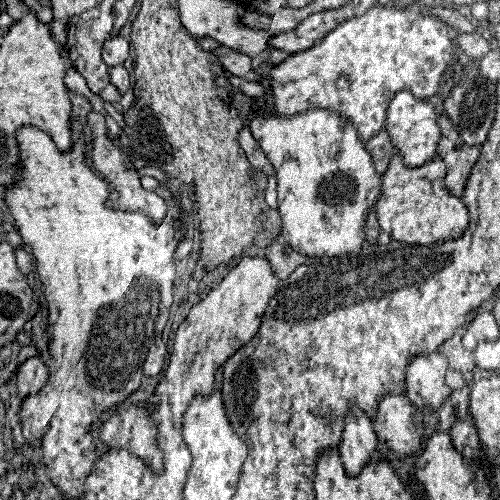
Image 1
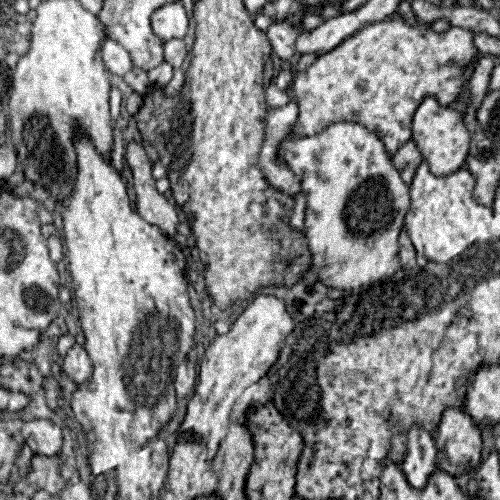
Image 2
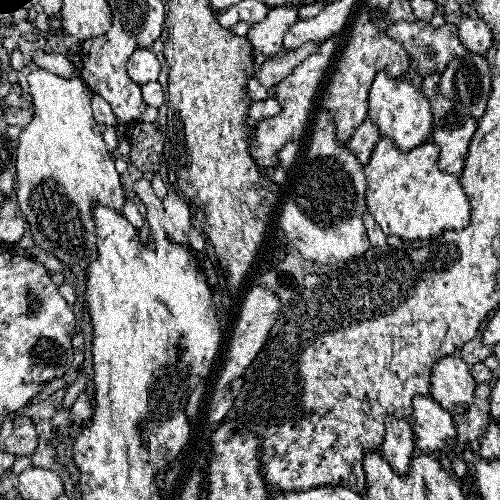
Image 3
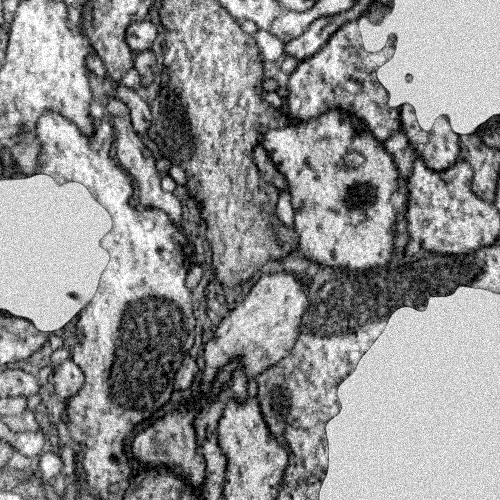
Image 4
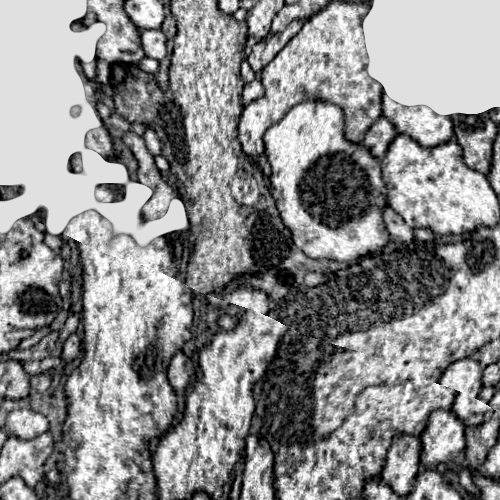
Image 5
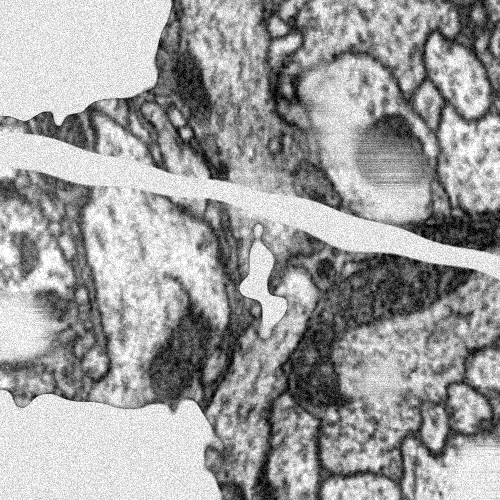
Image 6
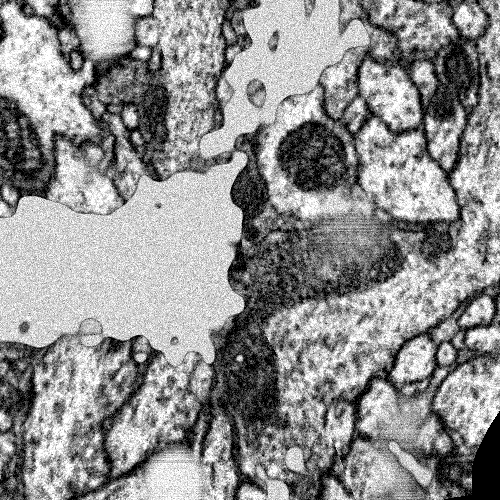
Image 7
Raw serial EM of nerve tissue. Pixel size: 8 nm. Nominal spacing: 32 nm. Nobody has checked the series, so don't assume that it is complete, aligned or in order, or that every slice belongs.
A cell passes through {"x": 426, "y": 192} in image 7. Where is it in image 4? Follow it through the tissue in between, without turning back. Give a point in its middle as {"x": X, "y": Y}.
{"x": 445, "y": 215}

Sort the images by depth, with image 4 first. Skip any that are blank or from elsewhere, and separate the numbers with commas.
4, 1, 2, 6, 3, 5, 7

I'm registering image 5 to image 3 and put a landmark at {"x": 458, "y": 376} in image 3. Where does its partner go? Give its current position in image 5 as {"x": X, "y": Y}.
{"x": 467, "y": 377}

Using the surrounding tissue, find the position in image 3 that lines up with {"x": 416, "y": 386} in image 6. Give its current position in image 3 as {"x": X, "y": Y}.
{"x": 381, "y": 394}

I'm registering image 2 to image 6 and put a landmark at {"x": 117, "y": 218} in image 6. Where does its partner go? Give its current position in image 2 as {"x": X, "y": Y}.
{"x": 98, "y": 227}

